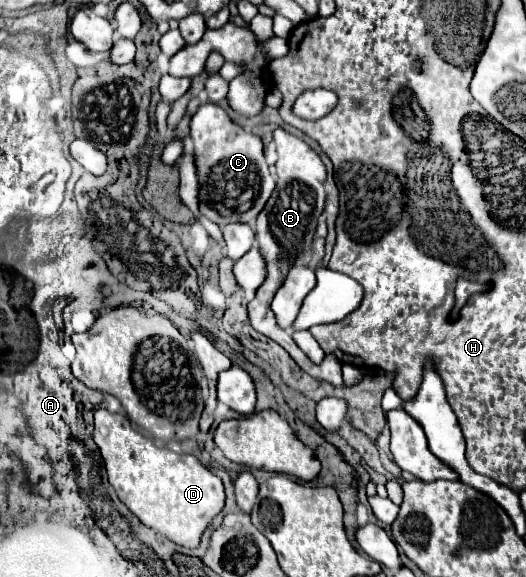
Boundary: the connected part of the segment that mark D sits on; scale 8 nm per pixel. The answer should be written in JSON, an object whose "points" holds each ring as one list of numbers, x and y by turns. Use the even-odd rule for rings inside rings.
{"points":[[104,408,96,410,96,414,94,414,94,442,104,460,108,482,116,490,118,498,126,504,126,508,134,516,138,516,138,520,144,526,160,532,168,540,172,540,184,548,196,548,204,528,224,508,226,494,224,494,222,480,216,474,212,474,208,468,204,468,196,456,176,454,176,452,168,450,166,446,158,446,154,440,140,434,124,414,112,414]]}

